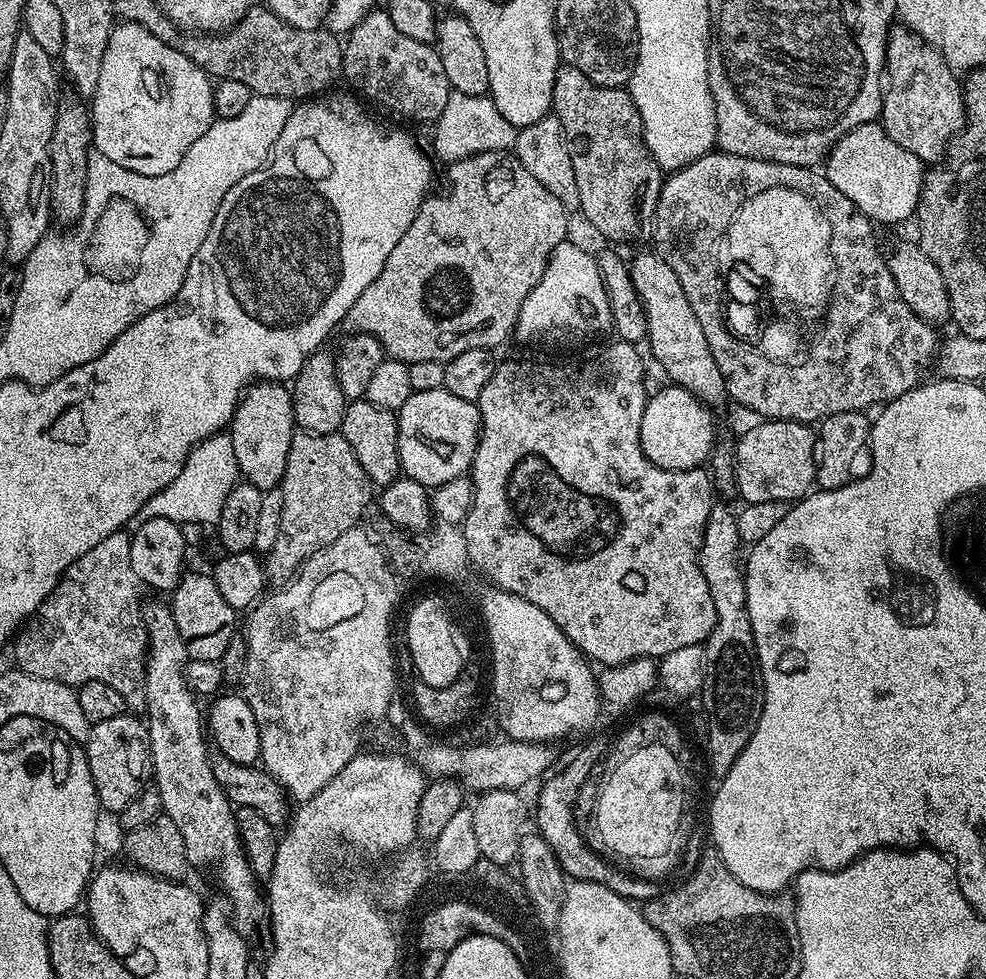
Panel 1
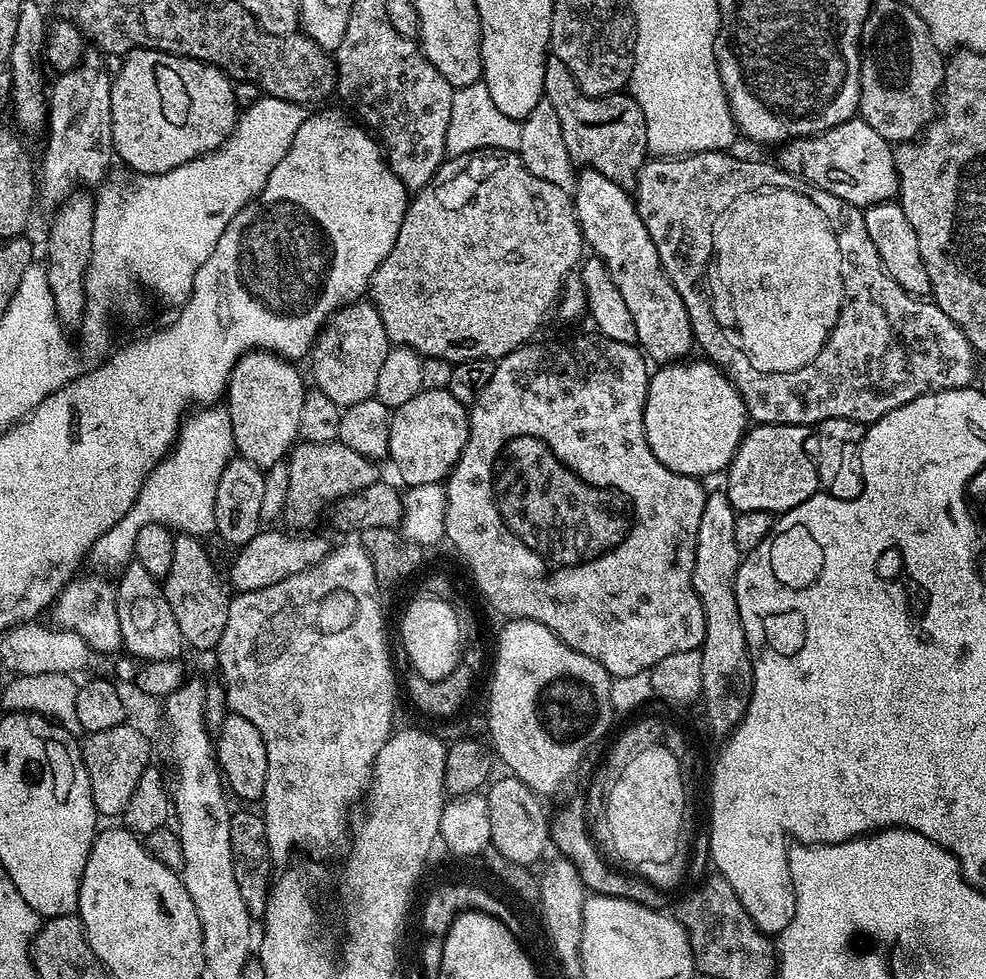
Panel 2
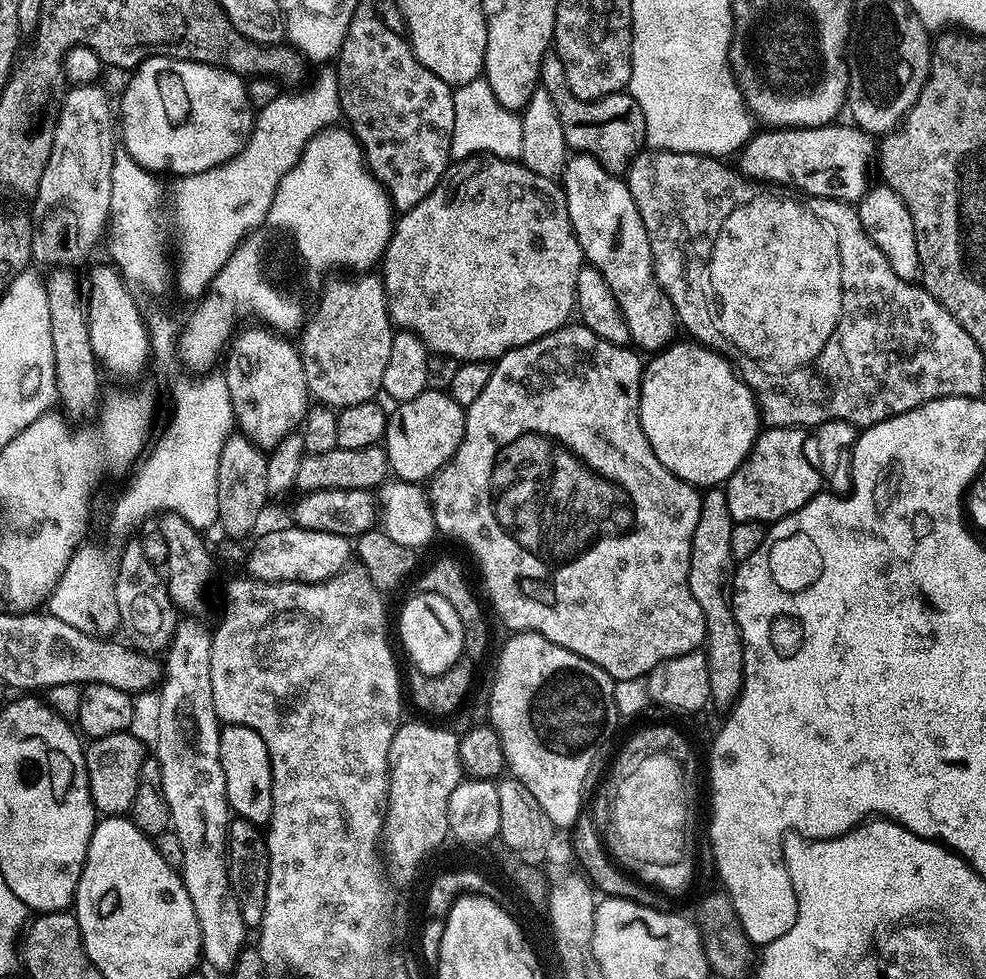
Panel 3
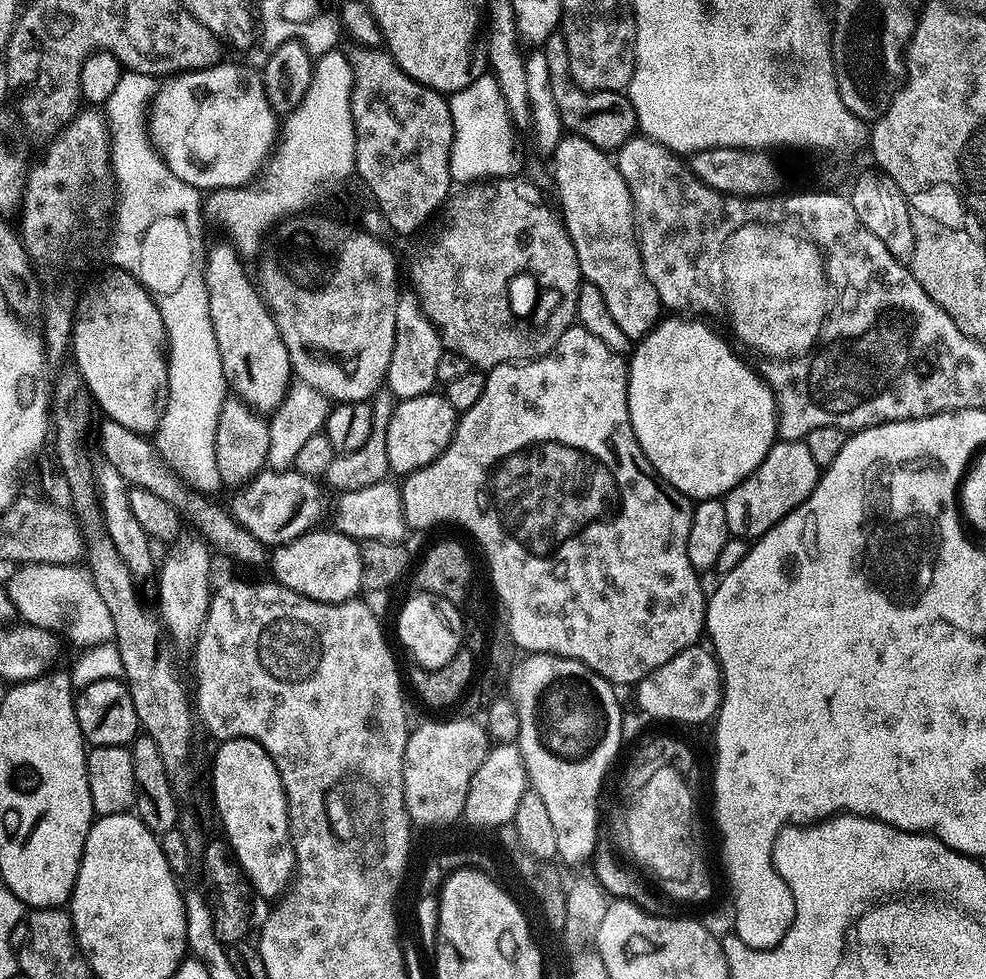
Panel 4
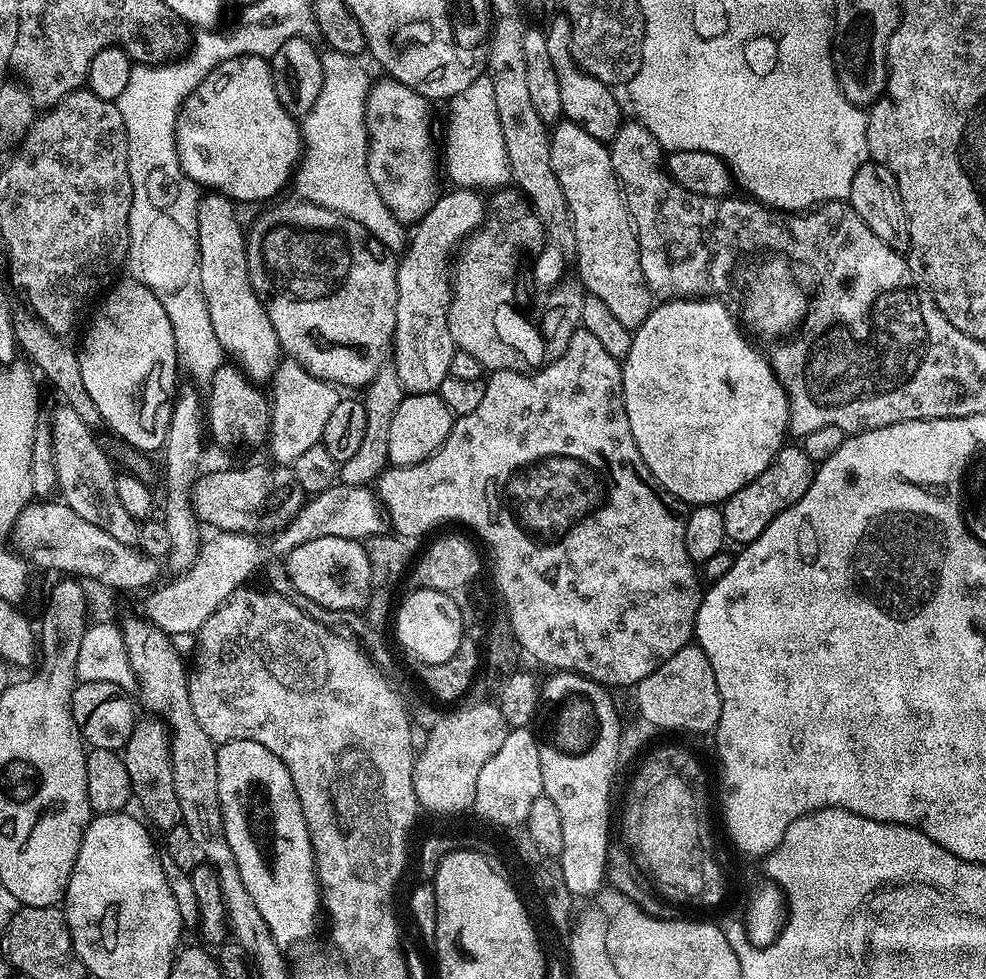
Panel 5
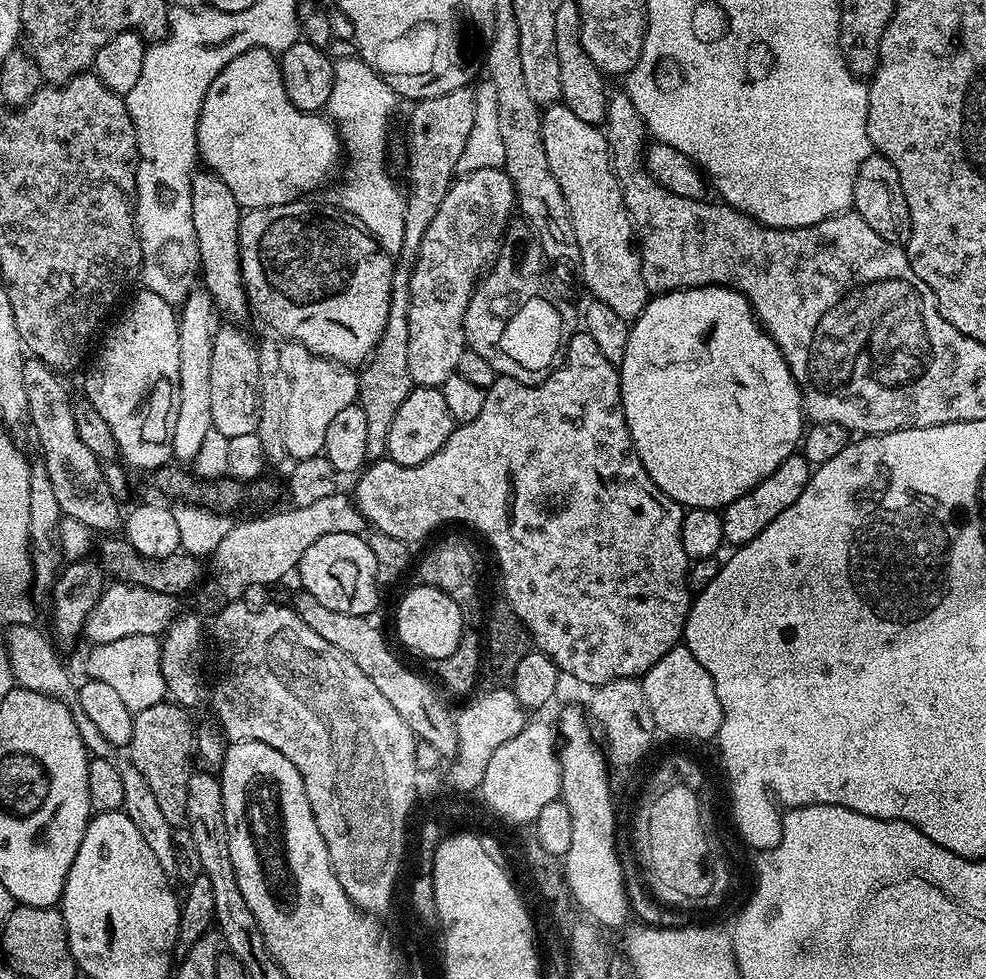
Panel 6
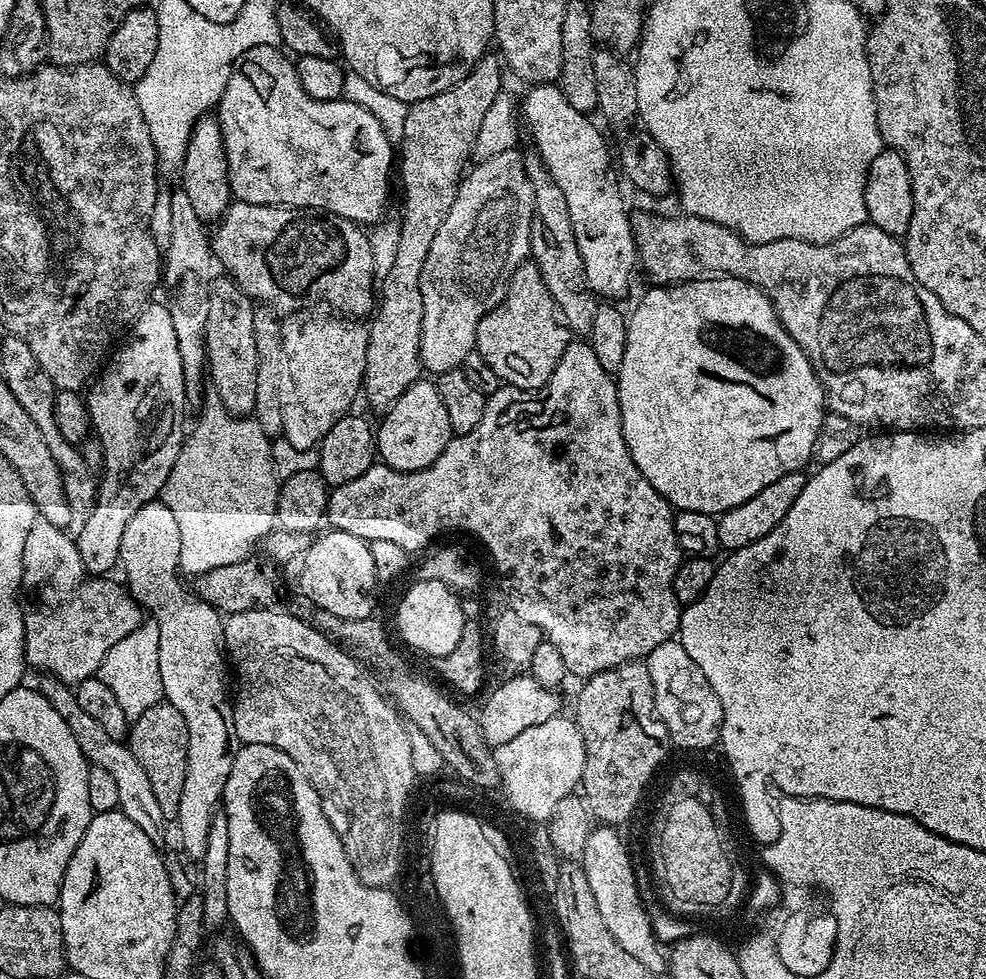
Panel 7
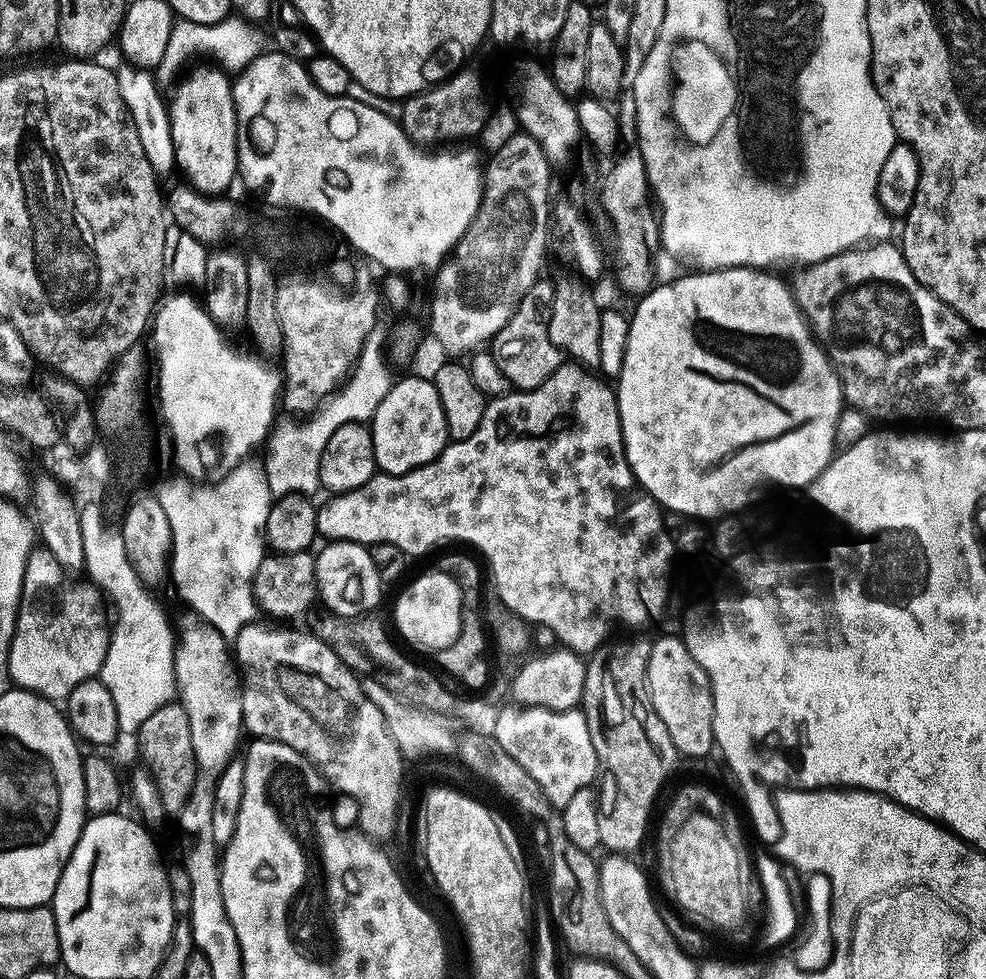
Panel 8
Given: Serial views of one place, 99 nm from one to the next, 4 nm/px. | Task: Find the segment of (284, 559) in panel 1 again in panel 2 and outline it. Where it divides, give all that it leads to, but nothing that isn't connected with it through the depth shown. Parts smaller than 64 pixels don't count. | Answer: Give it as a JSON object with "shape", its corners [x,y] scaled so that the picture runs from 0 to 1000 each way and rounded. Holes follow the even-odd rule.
{"shape":[[[304,451],[290,467],[294,480],[294,496],[290,504],[287,530],[297,535],[297,540],[312,541],[316,534],[330,526],[331,520],[341,512],[357,506],[386,489],[382,471],[359,464],[355,456],[344,451]]]}

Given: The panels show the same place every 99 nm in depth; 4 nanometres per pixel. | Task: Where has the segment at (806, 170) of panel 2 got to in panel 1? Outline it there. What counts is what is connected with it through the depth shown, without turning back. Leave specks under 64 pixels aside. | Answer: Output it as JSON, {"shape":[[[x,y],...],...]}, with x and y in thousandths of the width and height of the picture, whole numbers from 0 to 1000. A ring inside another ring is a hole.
{"shape":[[[890,125],[875,127],[859,135],[841,153],[838,160],[839,168],[838,179],[841,188],[845,188],[854,199],[862,202],[862,206],[866,206],[866,210],[870,210],[870,215],[874,215],[874,219],[878,219],[881,225],[892,230],[913,229],[916,225],[926,224],[935,194],[938,169],[927,157],[915,153],[915,149],[911,149],[911,145],[907,145],[907,141],[903,141],[903,137],[899,137],[899,133]]]}

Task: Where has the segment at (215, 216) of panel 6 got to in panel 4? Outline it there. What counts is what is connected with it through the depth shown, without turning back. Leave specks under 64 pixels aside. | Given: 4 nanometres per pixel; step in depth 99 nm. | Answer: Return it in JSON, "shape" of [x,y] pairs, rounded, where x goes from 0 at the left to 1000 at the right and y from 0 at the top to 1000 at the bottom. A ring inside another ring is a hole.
{"shape":[[[230,247],[220,253],[212,252],[207,267],[207,283],[213,304],[213,329],[217,333],[217,345],[221,345],[221,362],[225,366],[225,378],[234,403],[245,412],[252,413],[259,421],[275,423],[288,410],[289,402],[298,388],[296,371],[290,362],[290,353],[284,344],[280,325],[268,308],[261,291],[252,283],[247,275],[248,267],[242,257]]]}

